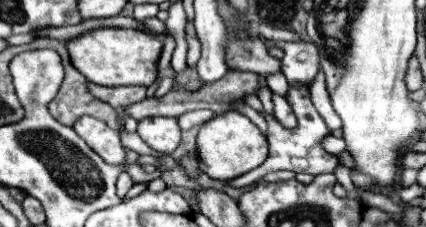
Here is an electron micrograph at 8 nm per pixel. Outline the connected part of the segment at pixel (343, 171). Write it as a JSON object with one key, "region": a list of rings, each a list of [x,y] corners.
{"region":[[[339,164],[334,172],[337,181],[344,186],[347,193],[356,195],[356,188],[354,187],[351,177],[350,177],[350,168],[347,168],[346,166]]]}

